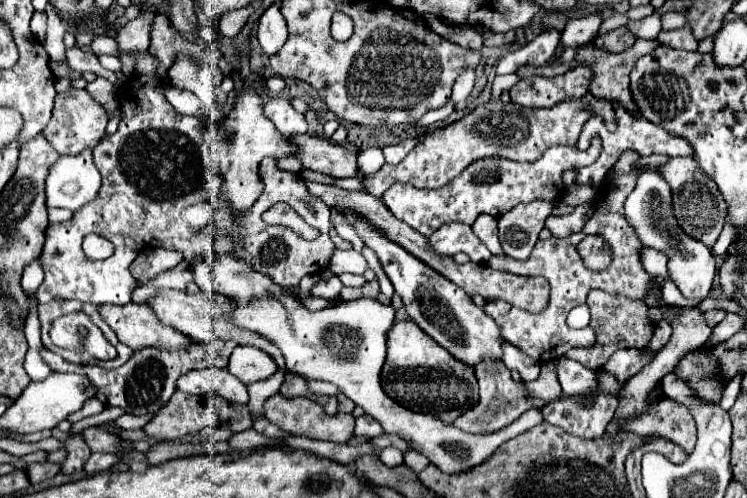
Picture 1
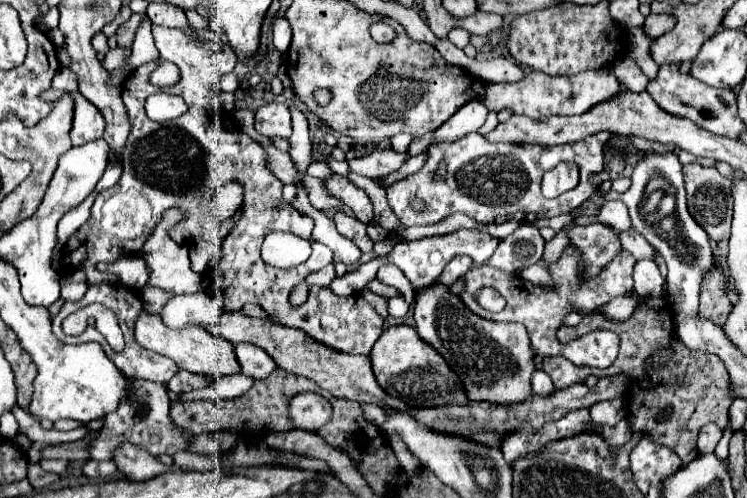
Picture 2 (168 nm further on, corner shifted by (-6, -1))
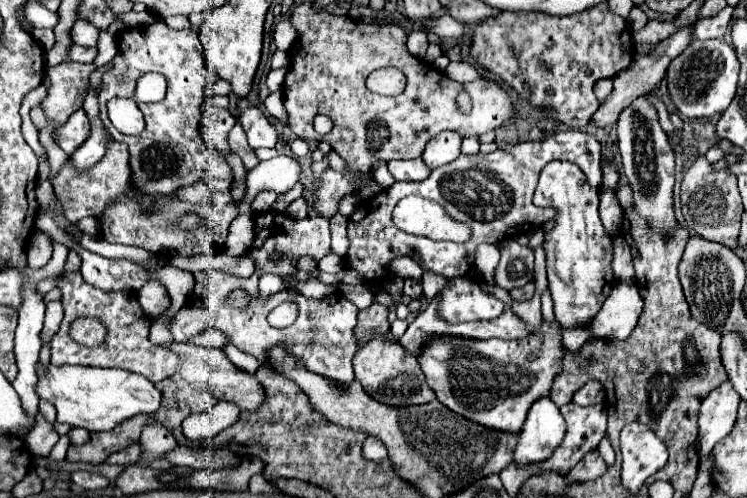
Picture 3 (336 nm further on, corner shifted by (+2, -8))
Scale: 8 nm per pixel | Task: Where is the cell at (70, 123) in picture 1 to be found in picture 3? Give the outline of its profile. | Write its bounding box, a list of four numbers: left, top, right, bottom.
[53,108,91,154]

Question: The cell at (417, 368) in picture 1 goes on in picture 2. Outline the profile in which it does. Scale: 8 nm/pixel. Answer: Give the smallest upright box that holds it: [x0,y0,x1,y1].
[371,325,467,407]

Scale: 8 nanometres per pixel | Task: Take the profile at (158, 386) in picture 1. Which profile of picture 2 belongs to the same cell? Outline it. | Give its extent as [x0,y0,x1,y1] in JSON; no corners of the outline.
[89,379,189,461]

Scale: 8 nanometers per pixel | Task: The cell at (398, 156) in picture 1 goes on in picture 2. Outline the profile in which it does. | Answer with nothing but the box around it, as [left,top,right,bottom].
[387,133,611,225]

